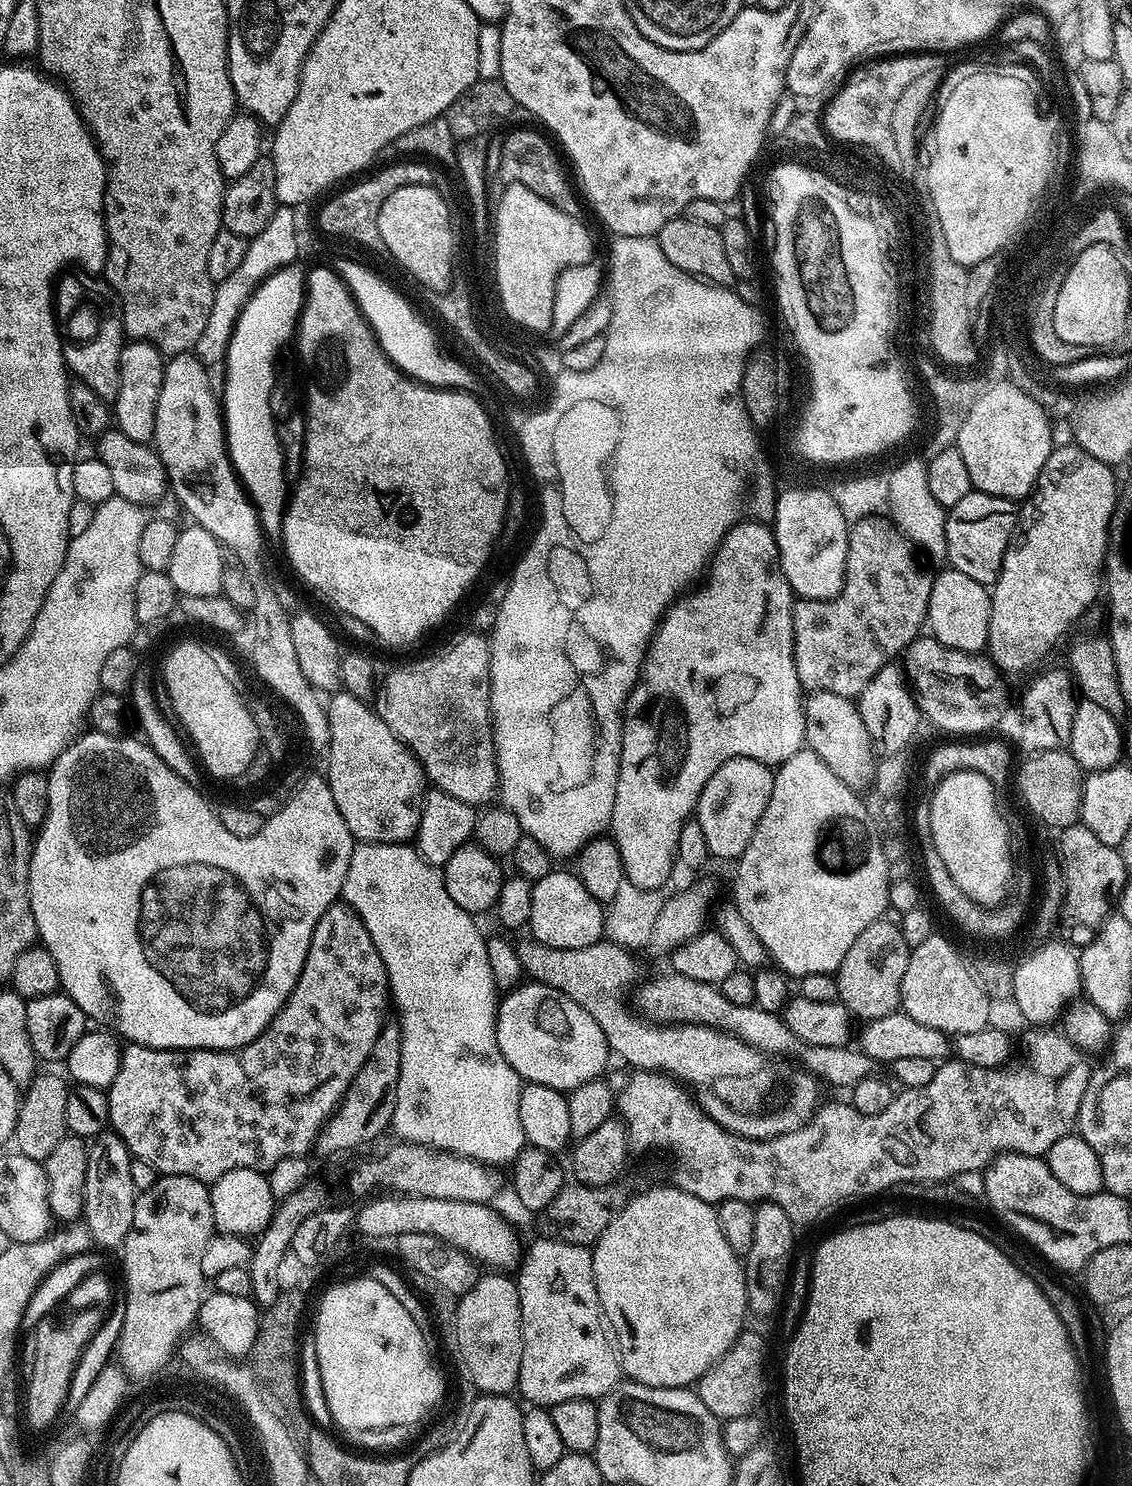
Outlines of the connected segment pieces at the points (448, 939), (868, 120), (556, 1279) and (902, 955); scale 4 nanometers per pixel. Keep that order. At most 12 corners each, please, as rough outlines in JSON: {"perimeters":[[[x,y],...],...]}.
{"perimeters":[[[408,842],[342,900],[400,1010],[391,1131],[493,1166],[526,1146],[477,917]],[[901,54],[849,71],[822,125],[833,141],[892,152],[896,92],[936,58]],[[527,1245],[518,1392],[603,1398],[622,1380],[591,1247]],[[895,919],[870,922],[835,970],[860,1022],[900,1008],[910,951]]]}

